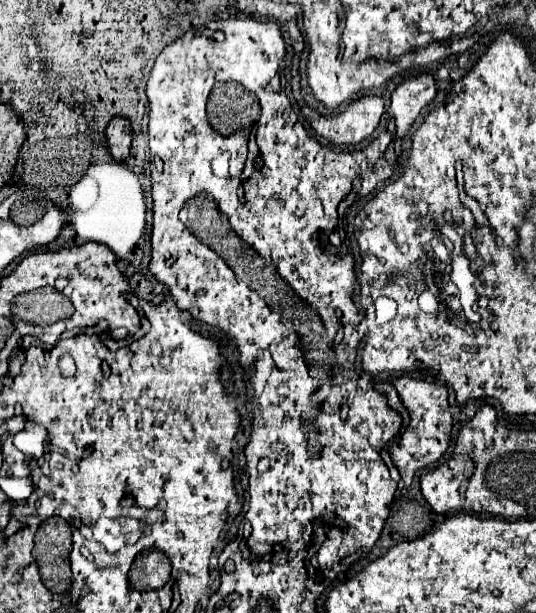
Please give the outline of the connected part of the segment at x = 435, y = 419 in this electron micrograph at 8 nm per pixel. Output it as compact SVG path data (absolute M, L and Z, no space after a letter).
M397 378L397 380L393 380L393 386L403 402L403 406L409 410L411 422L405 428L405 432L401 434L401 438L391 446L389 454L401 477L406 473L415 475L427 464L440 460L449 447L453 420L449 414L448 393L439 384L429 384L429 382L411 380L411 378Z

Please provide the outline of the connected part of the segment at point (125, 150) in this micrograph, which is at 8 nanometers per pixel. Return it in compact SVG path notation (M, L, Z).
M113 118L107 126L107 144L115 160L125 160L131 148L131 122L127 118Z

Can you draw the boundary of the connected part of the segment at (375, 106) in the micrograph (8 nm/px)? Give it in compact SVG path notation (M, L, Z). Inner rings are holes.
M363 96L347 106L343 112L327 118L319 118L315 132L333 144L357 144L365 140L383 114L381 96Z

